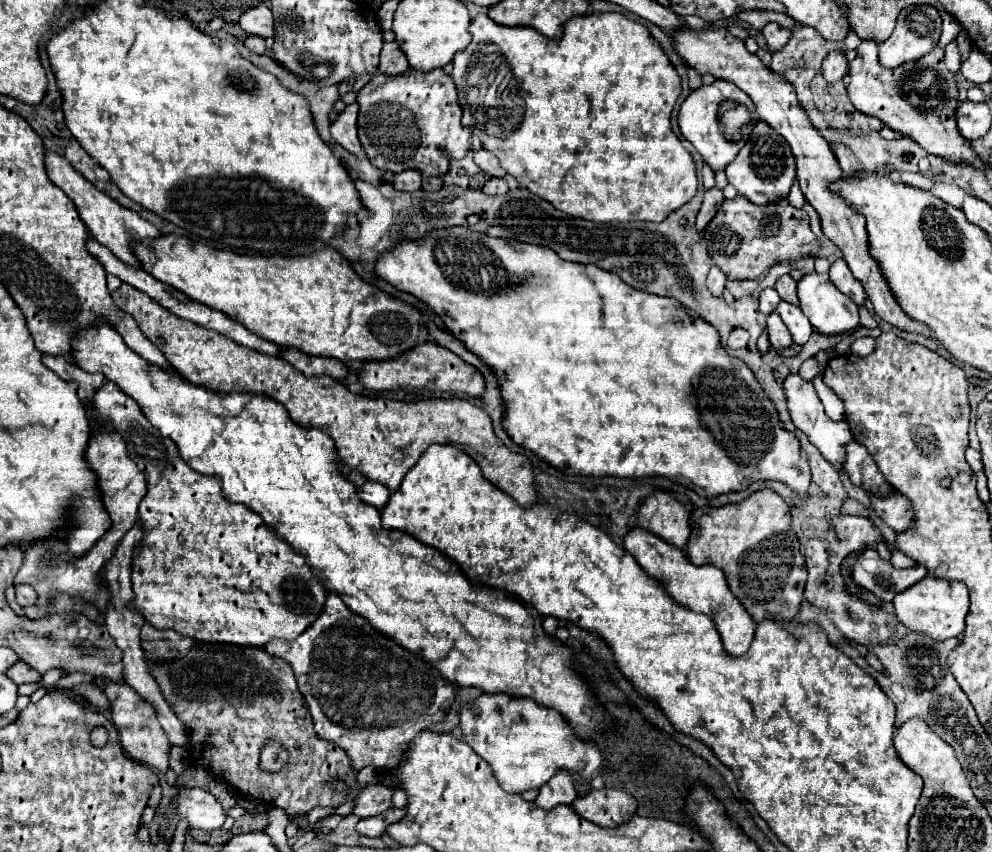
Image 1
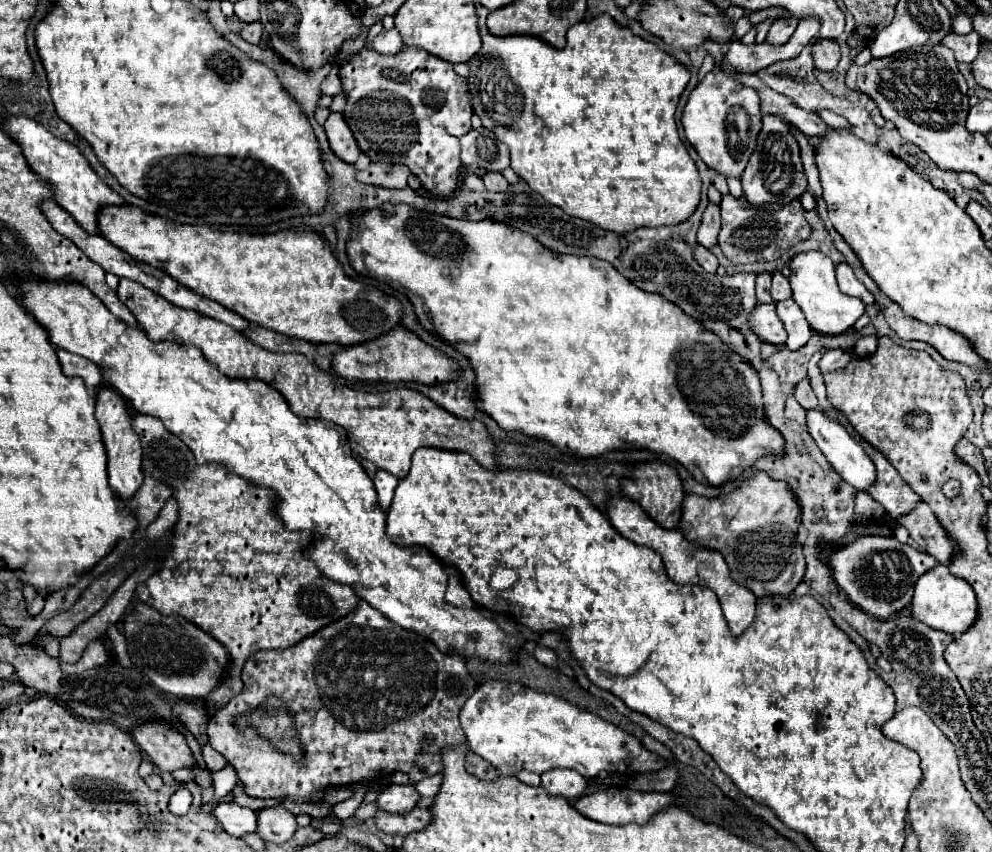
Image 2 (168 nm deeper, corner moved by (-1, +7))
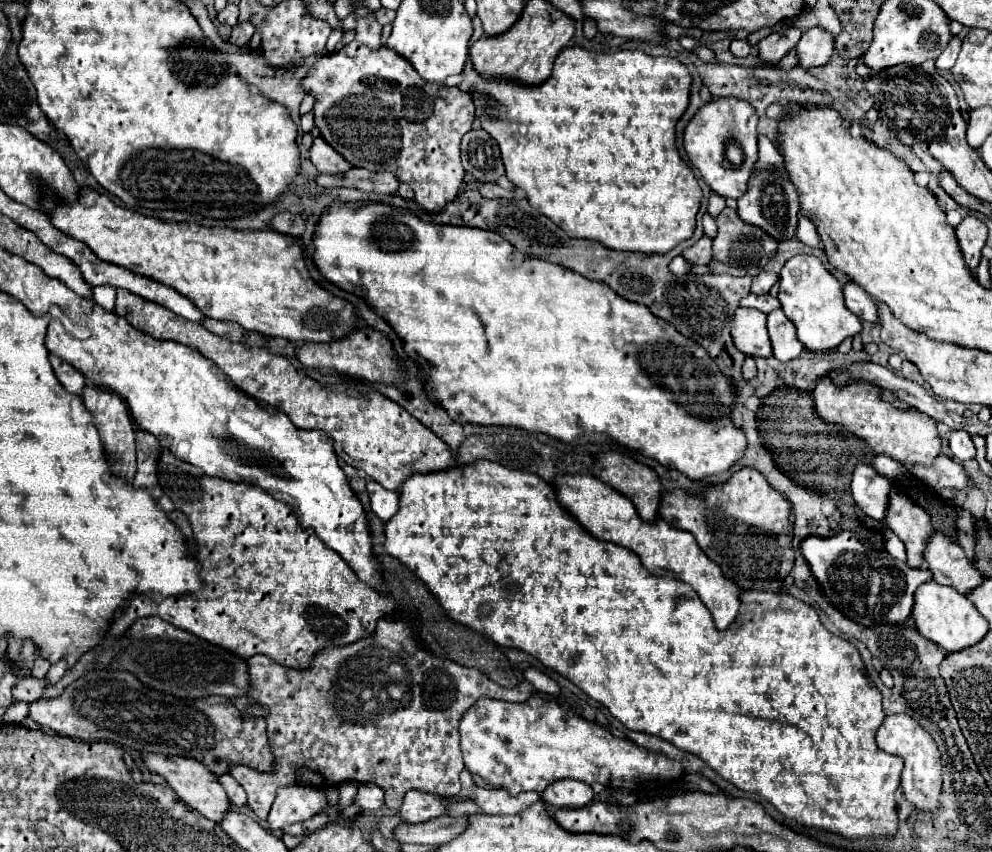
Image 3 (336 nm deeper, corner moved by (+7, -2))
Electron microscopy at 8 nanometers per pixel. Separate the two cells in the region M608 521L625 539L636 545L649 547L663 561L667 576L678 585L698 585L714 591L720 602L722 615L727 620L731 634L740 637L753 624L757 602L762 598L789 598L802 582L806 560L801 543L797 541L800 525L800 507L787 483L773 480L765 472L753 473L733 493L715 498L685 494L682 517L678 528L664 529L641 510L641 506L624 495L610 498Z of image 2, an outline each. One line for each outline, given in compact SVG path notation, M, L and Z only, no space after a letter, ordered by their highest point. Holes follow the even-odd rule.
M758 471L749 479L745 479L733 493L727 495L721 494L708 499L694 493L685 494L678 528L690 543L721 553L733 581L749 589L758 600L762 600L774 597L789 598L805 576L804 551L801 543L797 541L799 525L800 507L787 483L773 480L765 472Z
M624 495L610 498L606 516L615 530L625 539L653 550L662 559L667 570L667 576L670 577L671 581L678 583L678 585L698 585L714 591L719 599L722 615L727 620L727 625L733 636L740 637L753 624L758 598L755 598L749 589L733 581L725 558L721 553L690 543L680 533L679 528L664 529L653 521L645 511L641 510L641 506L630 501Z

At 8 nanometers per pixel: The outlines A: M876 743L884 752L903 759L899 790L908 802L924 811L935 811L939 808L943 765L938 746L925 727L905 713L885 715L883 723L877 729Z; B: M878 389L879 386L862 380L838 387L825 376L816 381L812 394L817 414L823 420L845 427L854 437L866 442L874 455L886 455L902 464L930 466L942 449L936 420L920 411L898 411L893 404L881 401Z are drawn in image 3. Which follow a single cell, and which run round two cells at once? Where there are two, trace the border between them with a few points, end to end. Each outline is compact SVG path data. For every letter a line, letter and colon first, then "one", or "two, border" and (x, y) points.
A: one
B: one

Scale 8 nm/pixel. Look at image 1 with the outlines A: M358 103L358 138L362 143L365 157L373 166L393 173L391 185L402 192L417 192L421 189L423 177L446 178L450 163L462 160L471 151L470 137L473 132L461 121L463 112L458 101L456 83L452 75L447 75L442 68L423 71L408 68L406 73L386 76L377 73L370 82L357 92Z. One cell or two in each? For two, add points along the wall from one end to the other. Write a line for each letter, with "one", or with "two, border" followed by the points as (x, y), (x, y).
A: two, border (393, 173), (413, 168), (423, 176)

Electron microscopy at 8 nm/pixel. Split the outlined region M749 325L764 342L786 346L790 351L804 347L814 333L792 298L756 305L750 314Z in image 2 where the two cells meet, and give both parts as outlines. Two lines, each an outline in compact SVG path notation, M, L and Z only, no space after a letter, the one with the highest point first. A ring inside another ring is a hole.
M793 299L776 302L776 312L787 330L787 340L784 346L790 351L796 351L813 336L814 330L811 329L805 314L801 312L797 303Z
M761 303L756 305L750 314L749 325L764 342L784 346L787 340L787 330L776 312L776 303Z

